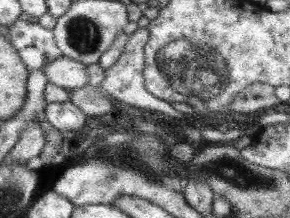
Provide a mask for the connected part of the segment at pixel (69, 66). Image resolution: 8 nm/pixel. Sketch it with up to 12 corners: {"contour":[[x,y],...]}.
{"contour":[[60,57],[42,70],[62,89],[87,85],[87,64]]}

